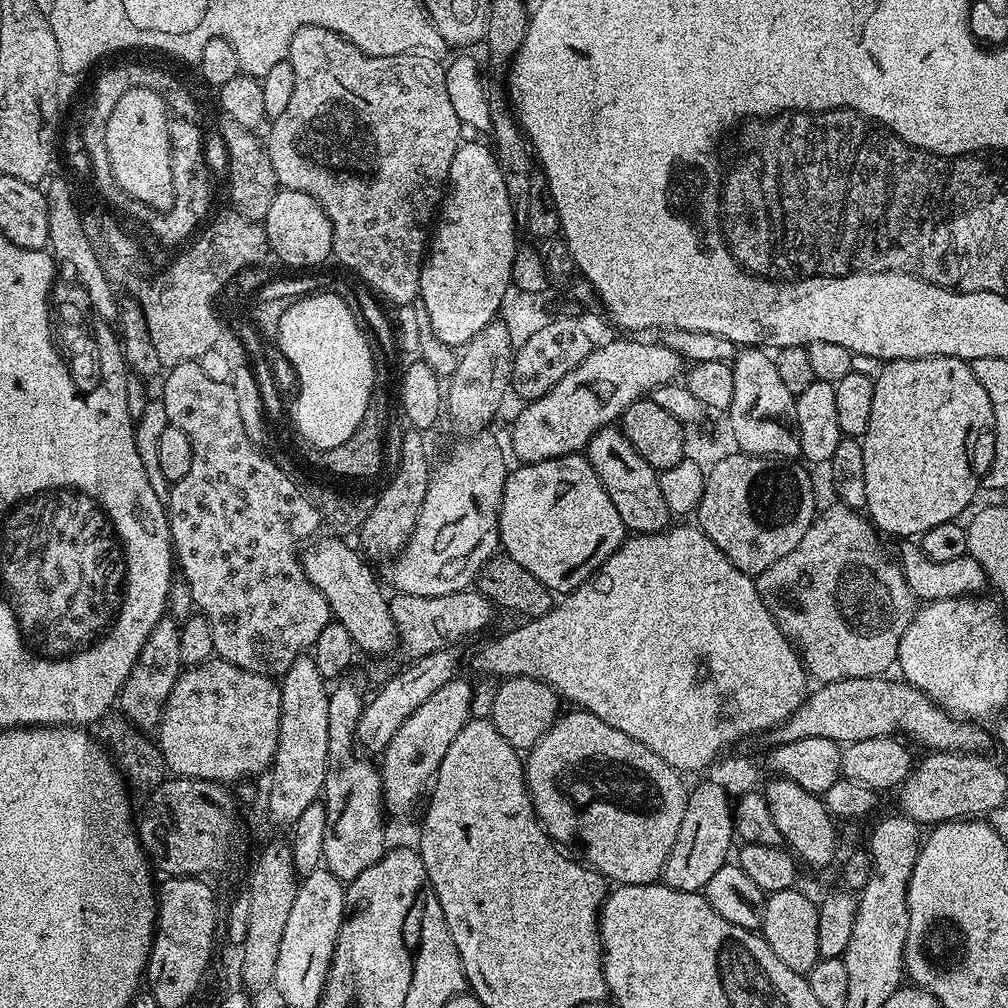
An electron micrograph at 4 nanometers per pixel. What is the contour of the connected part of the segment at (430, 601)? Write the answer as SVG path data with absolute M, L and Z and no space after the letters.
M465 590L446 594L445 596L406 596L396 594L390 600L392 606L392 616L396 620L396 631L399 643L404 643L404 648L409 652L409 657L425 656L439 648L450 648L459 645L459 640L464 640L467 636L474 636L482 631L492 620L494 605L488 597L478 590Z

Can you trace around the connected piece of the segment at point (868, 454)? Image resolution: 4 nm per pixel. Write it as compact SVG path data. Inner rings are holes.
M927 356L926 358L906 358L905 360L887 361L878 375L874 386L874 407L870 409L870 426L866 426L866 434L862 437L864 457L866 458L866 515L881 533L889 532L900 538L919 538L930 526L942 526L942 522L950 522L960 518L964 511L967 513L973 507L972 499L976 496L978 480L972 477L972 464L968 461L968 431L971 428L987 429L992 422L992 407L986 390L982 390L982 382L974 378L971 363L959 360L953 356Z

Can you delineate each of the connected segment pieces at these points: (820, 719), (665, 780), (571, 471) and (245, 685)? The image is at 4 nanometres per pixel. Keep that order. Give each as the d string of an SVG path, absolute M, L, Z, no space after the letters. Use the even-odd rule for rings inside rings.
M871 676L870 678L846 678L838 682L820 684L819 687L817 687L817 692L816 689L809 691L802 702L802 706L790 719L786 722L782 722L777 728L773 728L771 732L767 733L766 740L769 740L769 745L775 746L778 744L789 744L790 742L802 742L802 738L830 738L834 743L843 746L846 744L853 744L854 742L862 742L862 738L878 738L879 736L896 736L899 734L901 737L907 738L906 736L909 736L910 739L917 740L920 744L925 744L928 750L932 752L963 752L965 754L976 754L983 749L980 747L988 740L987 734L980 729L983 727L973 726L971 723L961 722L959 719L949 716L948 713L945 712L944 709L938 707L926 693L915 688L913 684L909 684L900 678L895 678L896 680L888 679L889 678L885 678L884 676Z
M583 710L568 711L557 719L550 731L530 749L526 756L526 787L528 795L532 798L532 806L536 810L536 819L544 825L544 831L557 845L563 846L565 849L577 848L581 852L579 855L609 881L616 880L612 882L617 885L657 883L664 875L664 867L670 858L670 850L674 850L678 830L682 830L682 818L686 814L688 805L689 789L684 788L683 782L680 781L683 780L681 773L677 772L675 768L671 768L662 758L658 758L658 754L654 754L654 750L646 750L646 746L642 746L642 742L634 742L634 738L630 738L630 734L622 734L622 730L614 730L614 726L606 726L606 722L602 722L602 718Z
M587 455L559 456L556 460L543 460L537 464L521 463L516 467L509 471L500 503L500 548L507 556L514 558L518 566L530 570L530 574L545 584L549 592L572 592L584 585L592 573L620 549L626 539L622 518L618 510L614 510L614 502L610 494L606 494Z
M213 658L205 660L203 664L188 666L181 671L180 676L174 682L174 690L170 690L170 698L164 707L164 713L160 719L158 729L158 747L160 753L164 756L164 763L169 773L177 777L188 777L190 779L215 780L225 786L233 782L239 782L245 778L259 777L259 772L267 773L269 771L272 759L276 756L276 747L280 737L280 685L273 677L263 676L250 670L242 670L230 662Z

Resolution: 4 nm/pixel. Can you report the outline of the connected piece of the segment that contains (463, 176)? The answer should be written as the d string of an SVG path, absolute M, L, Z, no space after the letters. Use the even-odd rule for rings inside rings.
M461 143L460 149L454 154L454 162L450 162L446 195L438 209L438 219L430 236L424 263L420 265L418 300L426 306L426 314L430 314L430 326L434 334L442 338L442 342L449 346L469 344L490 321L497 319L503 295L512 286L511 266L518 249L516 233L518 227L511 212L496 153L487 143Z

